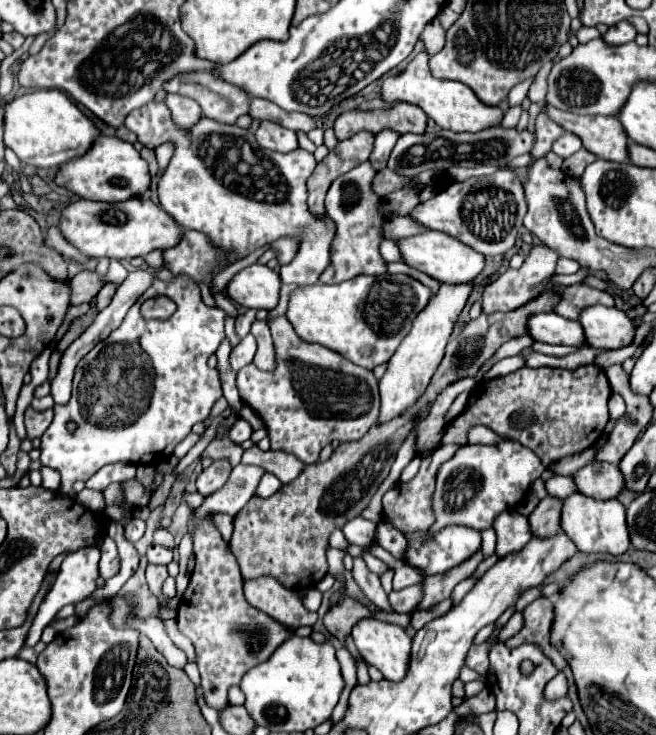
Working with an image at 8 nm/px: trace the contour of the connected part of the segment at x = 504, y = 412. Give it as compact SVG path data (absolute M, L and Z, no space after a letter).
M595 364L579 366L575 370L525 366L503 378L479 382L471 392L467 410L463 414L463 424L467 426L463 432L459 432L459 420L451 424L441 444L465 444L469 426L483 424L501 438L519 440L523 446L531 448L545 466L549 466L563 456L591 448L603 436L603 430L609 422L609 396L611 388L607 376L603 368Z

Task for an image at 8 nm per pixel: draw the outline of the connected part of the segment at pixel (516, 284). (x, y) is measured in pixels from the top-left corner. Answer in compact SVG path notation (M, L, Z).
M535 244L529 250L529 254L525 256L525 262L519 270L507 270L497 280L493 280L491 284L485 286L483 312L487 312L487 314L491 314L491 312L511 312L511 310L517 310L519 306L525 306L527 302L531 302L531 298L543 294L543 290L547 290L547 286L551 284L551 278L555 276L557 260L559 260L559 252L551 250L545 244Z

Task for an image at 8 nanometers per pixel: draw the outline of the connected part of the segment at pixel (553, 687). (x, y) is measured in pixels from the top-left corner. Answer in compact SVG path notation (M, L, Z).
M559 672L547 686L545 686L545 696L549 698L549 700L557 700L557 698L561 698L561 696L565 696L567 694L567 676L563 674L563 672Z

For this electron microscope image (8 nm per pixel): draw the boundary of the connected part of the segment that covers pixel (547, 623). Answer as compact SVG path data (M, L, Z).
M539 598L533 604L529 604L523 612L525 626L519 634L509 638L505 642L507 648L517 648L521 644L539 644L545 654L553 660L553 664L563 670L567 666L567 660L559 654L555 646L551 646L551 622L553 622L553 602L549 598Z

